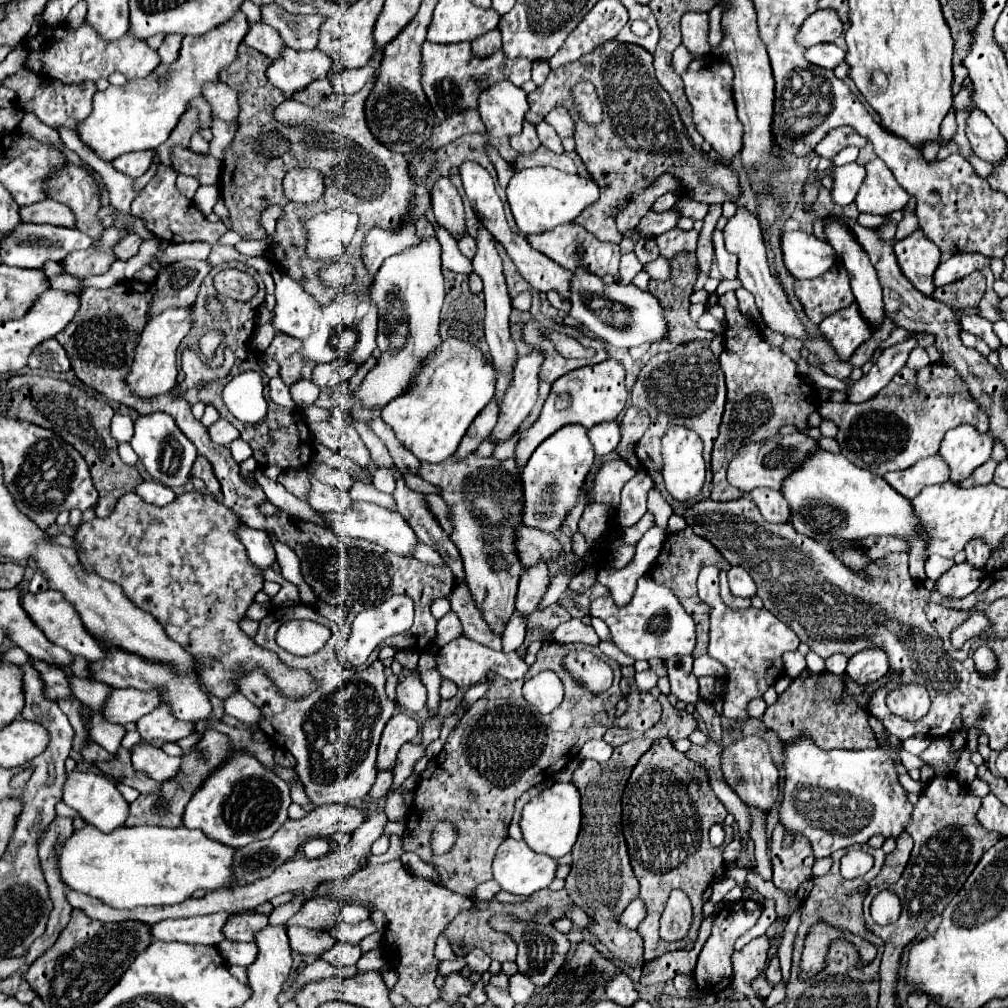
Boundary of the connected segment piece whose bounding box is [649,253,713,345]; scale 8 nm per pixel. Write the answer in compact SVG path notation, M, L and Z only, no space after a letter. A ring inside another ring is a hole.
M693 253L693 263L671 263L669 269L669 279L665 281L657 281L657 279L649 279L649 293L653 297L659 297L659 303L663 305L663 309L667 309L667 337L665 341L679 345L679 343L689 343L689 341L707 341L713 339L713 335L705 335L705 331L701 331L697 327L697 323L689 317L689 295L693 293L693 285L697 279L699 271L697 271L697 257Z

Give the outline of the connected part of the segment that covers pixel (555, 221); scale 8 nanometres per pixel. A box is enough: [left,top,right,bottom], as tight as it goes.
[505,167,599,235]

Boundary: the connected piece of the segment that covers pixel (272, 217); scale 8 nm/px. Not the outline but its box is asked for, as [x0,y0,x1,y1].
[261,205,280,237]

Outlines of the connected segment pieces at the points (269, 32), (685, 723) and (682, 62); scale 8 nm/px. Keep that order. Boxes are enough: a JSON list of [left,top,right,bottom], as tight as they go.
[[243,21,285,59],[641,687,697,741],[673,43,693,75]]

